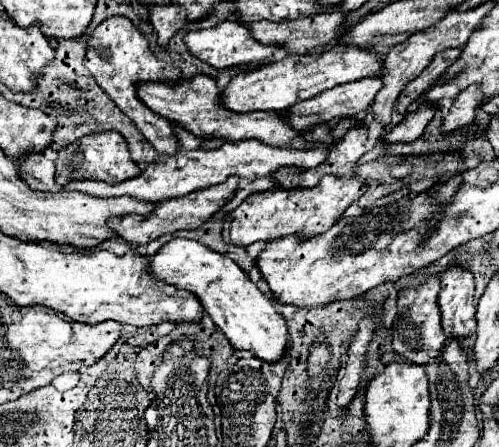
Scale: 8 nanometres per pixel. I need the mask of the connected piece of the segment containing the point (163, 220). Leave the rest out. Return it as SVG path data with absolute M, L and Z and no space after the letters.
M232 177L232 179L226 179L224 183L218 183L218 185L212 185L212 187L206 187L206 189L192 191L186 197L174 197L174 199L158 201L158 203L154 203L154 211L150 215L146 215L146 217L142 217L142 215L112 217L112 219L108 219L108 227L118 237L122 237L124 241L136 243L136 245L146 245L146 243L162 237L162 235L176 233L180 229L196 229L206 219L210 219L234 195L234 191L238 189L238 181L240 181L238 177Z

